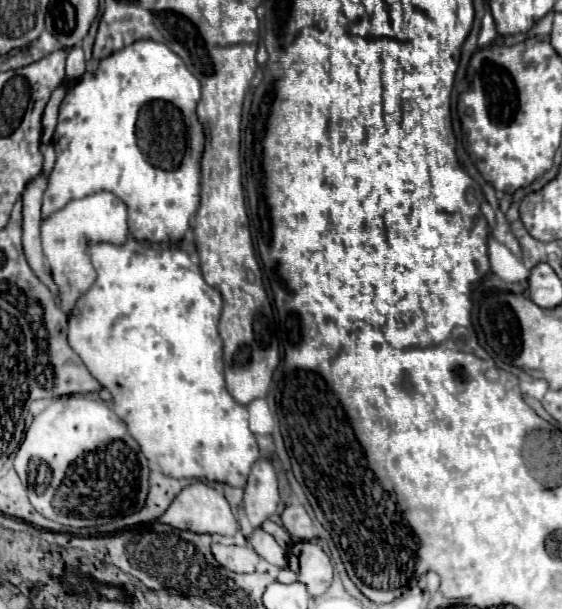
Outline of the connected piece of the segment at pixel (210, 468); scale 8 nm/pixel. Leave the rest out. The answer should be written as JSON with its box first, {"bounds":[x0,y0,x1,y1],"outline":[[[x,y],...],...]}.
{"bounds":[68,240,258,488],"outline":[[[128,240],[122,246],[112,246],[112,244],[96,244],[90,246],[90,258],[92,264],[98,272],[96,282],[92,288],[78,300],[74,306],[70,320],[68,320],[68,344],[72,350],[82,358],[84,366],[90,370],[90,374],[112,392],[114,396],[114,412],[126,422],[130,436],[140,444],[140,450],[144,456],[158,464],[160,470],[166,476],[172,478],[206,478],[210,482],[220,482],[228,486],[242,488],[246,486],[246,478],[250,474],[252,464],[258,460],[258,444],[256,436],[248,428],[248,410],[246,406],[238,404],[226,390],[224,382],[224,362],[222,362],[222,340],[218,336],[218,318],[222,312],[222,296],[216,288],[208,286],[206,280],[202,278],[200,266],[196,266],[190,256],[177,246],[165,246],[160,248],[151,246],[137,240]]]}

